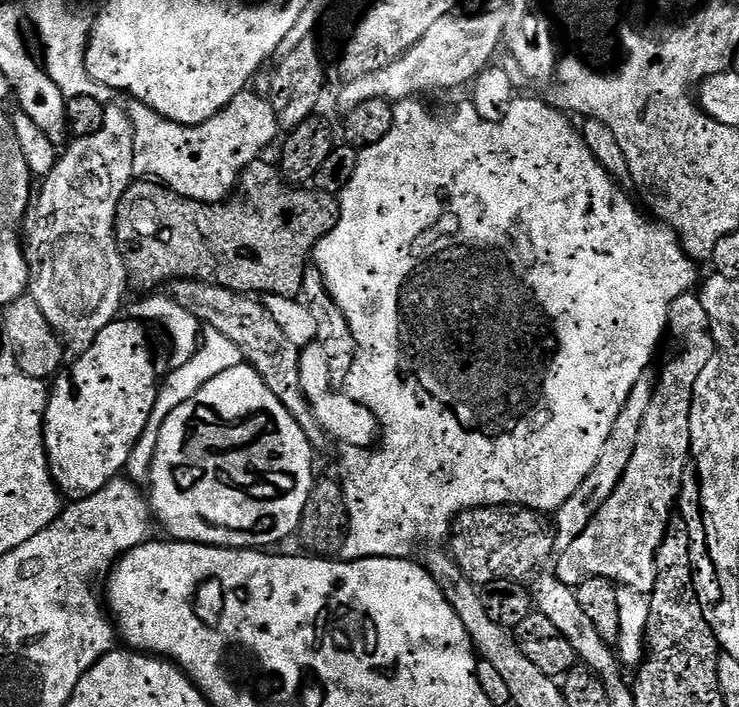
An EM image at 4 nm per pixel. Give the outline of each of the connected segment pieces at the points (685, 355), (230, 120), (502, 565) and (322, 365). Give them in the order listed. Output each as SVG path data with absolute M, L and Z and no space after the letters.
M699 295L679 296L670 309L670 328L676 331L680 339L680 353L660 372L660 380L655 381L656 392L650 402L650 410L646 410L646 418L642 418L642 430L638 434L638 446L634 446L634 458L630 458L630 466L626 466L626 474L622 474L622 482L606 498L604 505L594 514L590 526L574 538L574 543L566 546L566 550L555 557L554 574L562 582L570 585L581 584L592 576L601 576L611 580L613 584L624 590L641 594L650 594L656 585L656 555L662 546L664 536L668 533L668 525L674 519L674 509L680 499L680 490L684 477L690 468L692 439L690 438L690 410L694 386L698 382L698 374L710 362L714 345L712 328L708 324L708 315L702 306Z
M245 90L239 92L238 95L233 98L224 109L221 110L217 116L210 118L206 122L201 124L179 124L173 120L167 120L166 117L157 114L153 108L148 108L142 103L135 105L136 109L131 109L130 115L132 117L132 129L134 130L134 173L140 178L151 178L161 184L164 184L167 188L172 188L178 195L185 196L191 200L197 200L198 202L206 202L207 204L218 204L222 200L227 200L232 195L239 179L240 174L243 172L246 166L250 166L250 162L261 159L265 155L264 151L271 146L276 140L276 132L281 131L280 124L276 120L276 115L272 109L271 99L265 98L264 100L260 96L255 96L252 90Z
M515 504L474 508L456 517L450 533L450 555L464 577L477 586L499 580L523 581L528 578L524 576L539 573L540 567L553 559L556 538L549 521L544 520L541 513Z
M313 342L301 351L298 374L302 382L304 401L308 403L312 416L327 435L329 432L334 439L341 440L348 448L371 449L381 439L380 423L374 418L374 414L354 402L354 398L350 398L347 391L337 390L330 382L330 374L326 370L326 354L322 354L320 344Z

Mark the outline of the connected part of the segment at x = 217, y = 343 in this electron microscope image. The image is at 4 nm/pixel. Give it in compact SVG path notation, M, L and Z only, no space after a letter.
M213 335L211 339L212 341L205 348L197 347L191 353L193 356L185 364L178 365L165 380L163 377L157 389L154 410L151 411L150 418L146 422L146 430L142 430L142 438L138 438L134 450L130 450L126 469L126 476L129 476L130 479L147 481L151 477L154 450L158 446L158 434L162 430L164 420L170 418L170 414L174 414L174 410L178 410L178 406L182 406L182 402L186 402L186 398L192 398L194 394L198 394L198 390L202 390L202 386L206 386L206 382L210 382L210 378L218 378L218 374L222 374L222 370L230 370L241 364L242 357L238 346L234 346L225 336Z

